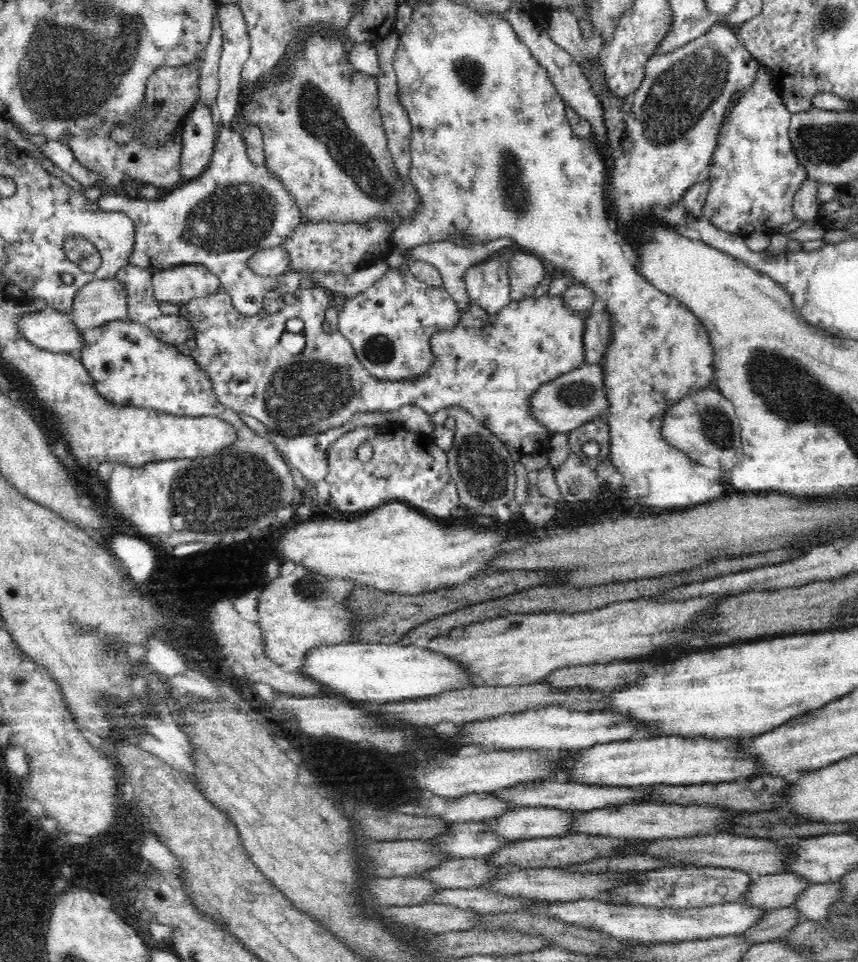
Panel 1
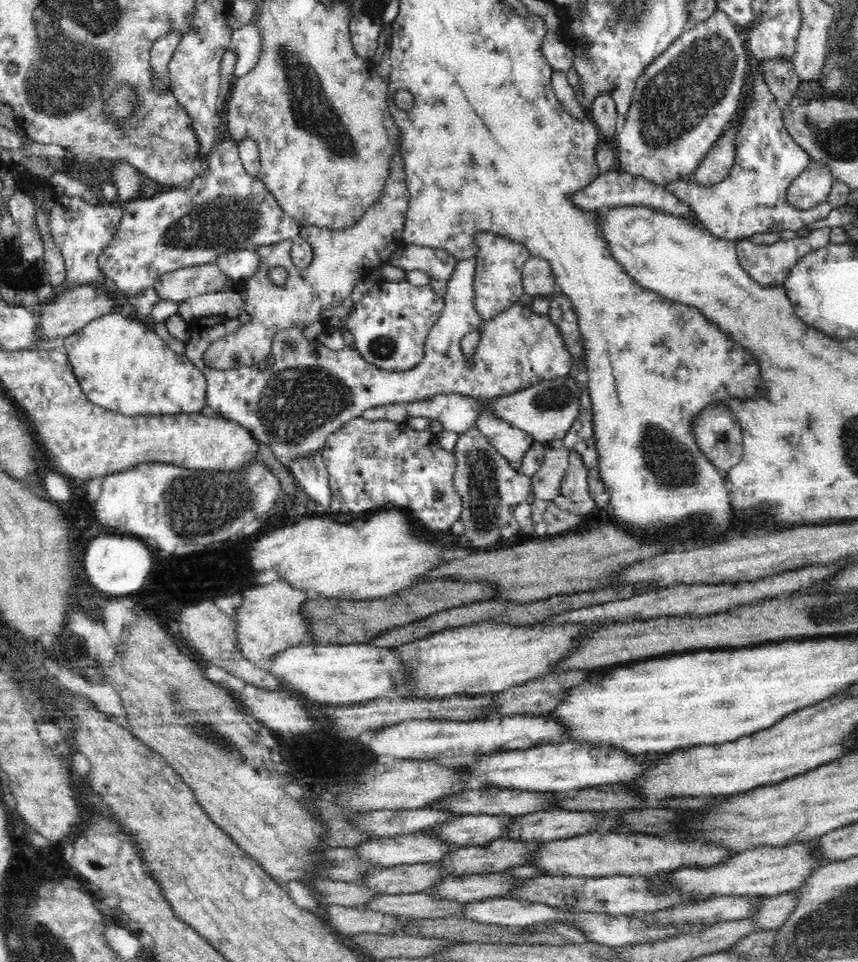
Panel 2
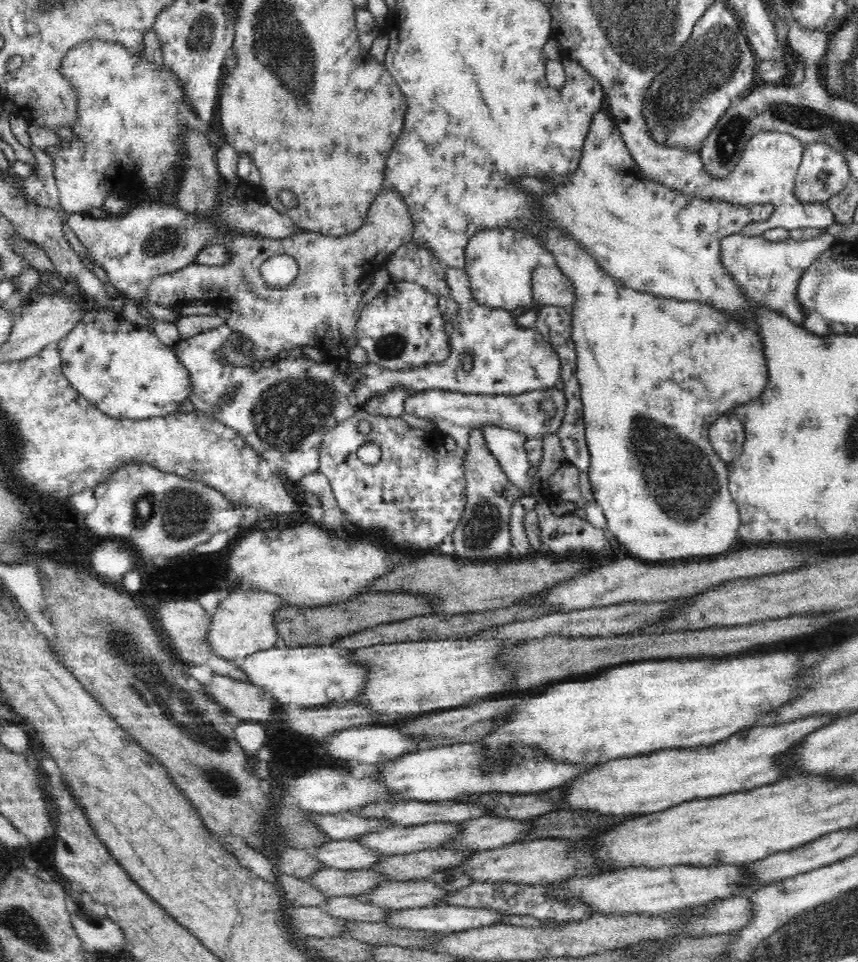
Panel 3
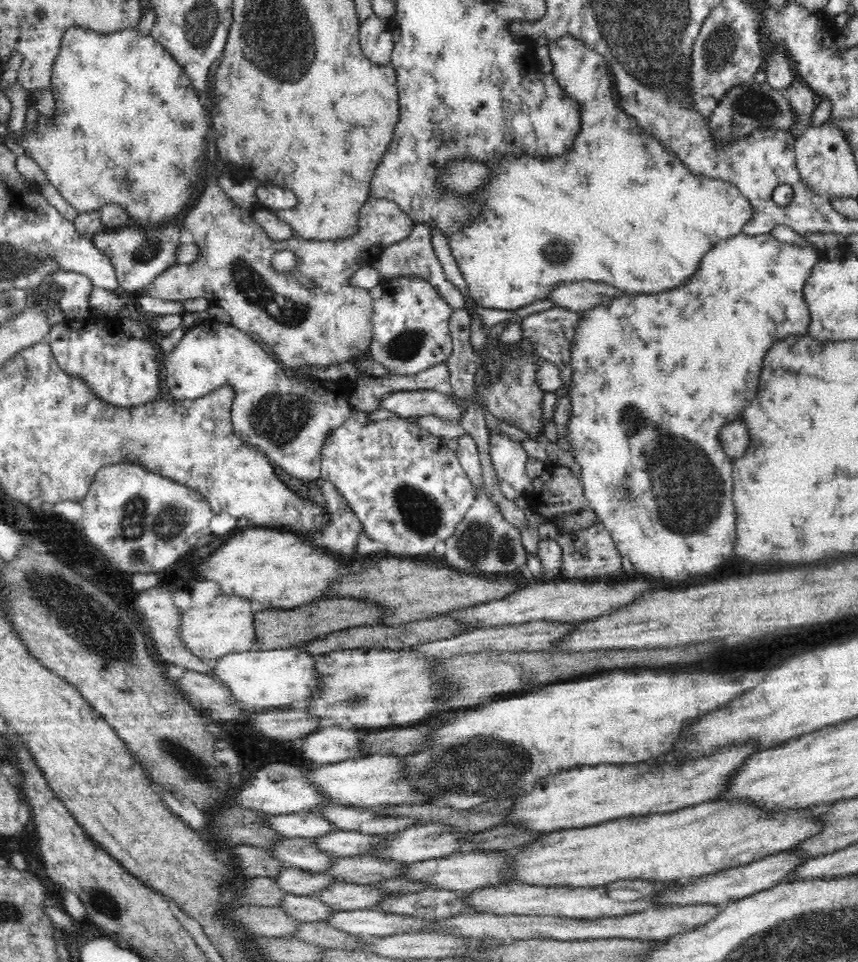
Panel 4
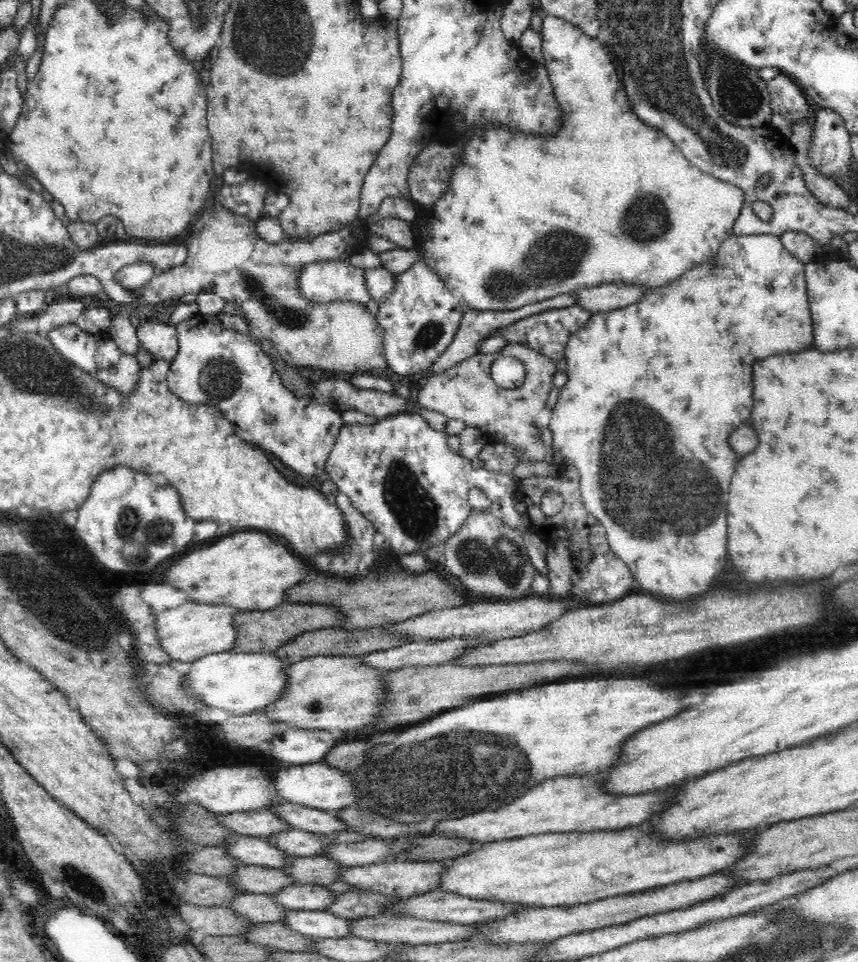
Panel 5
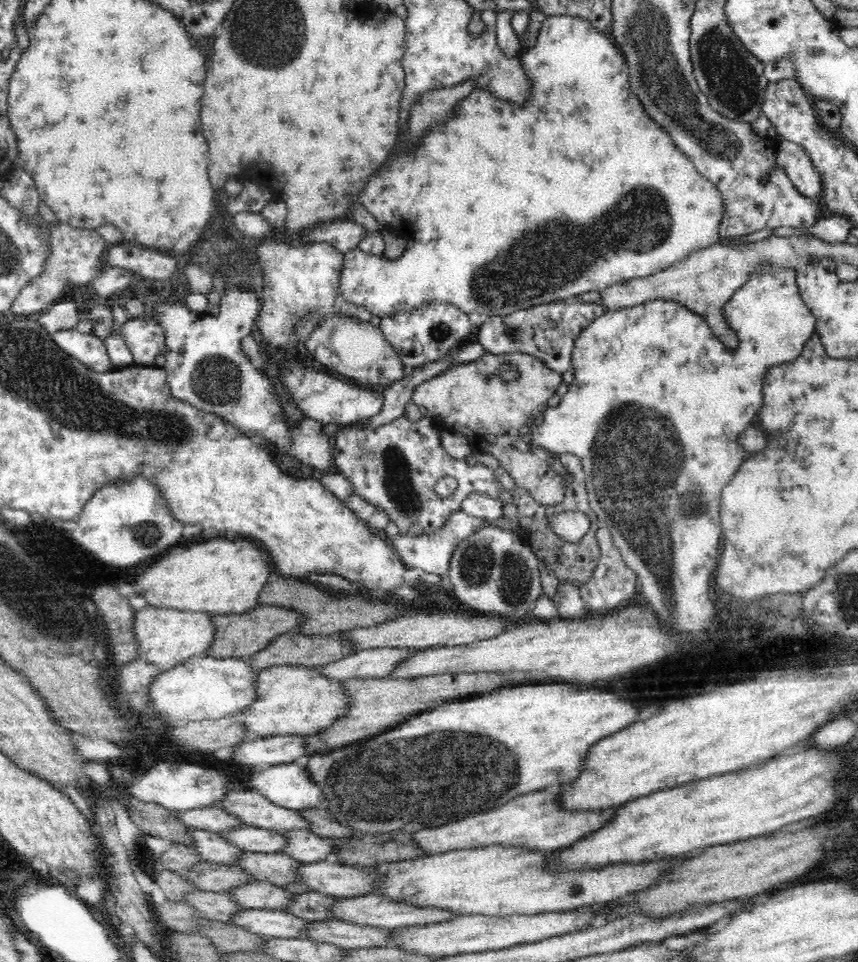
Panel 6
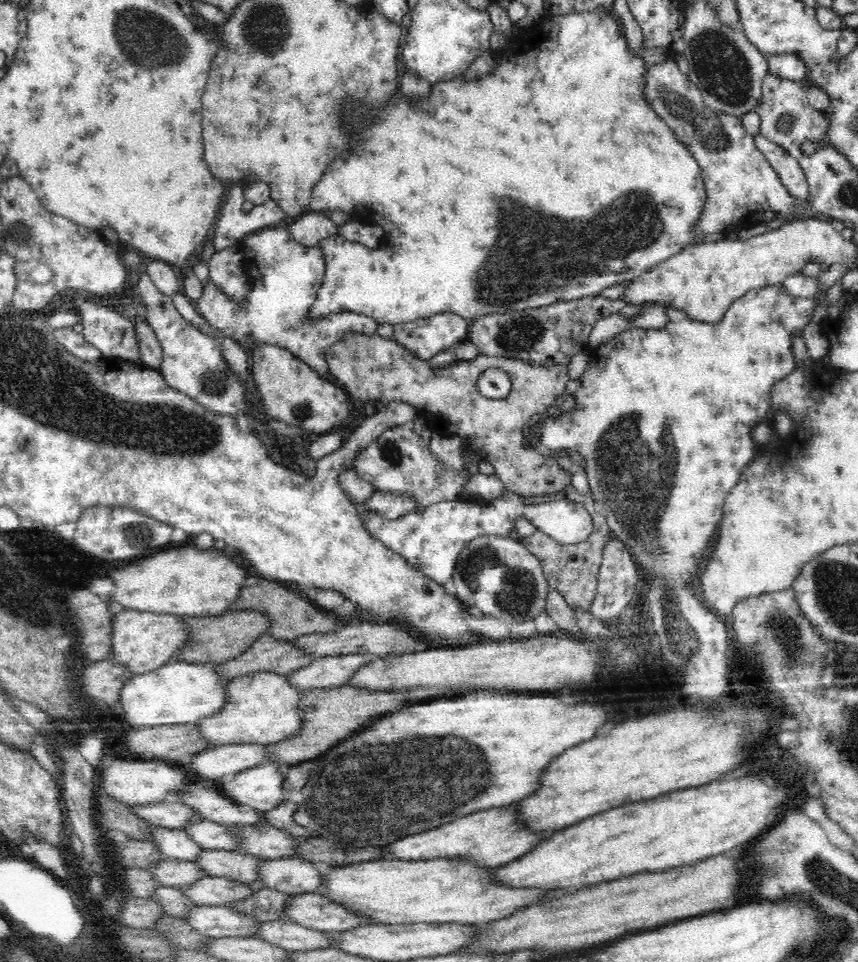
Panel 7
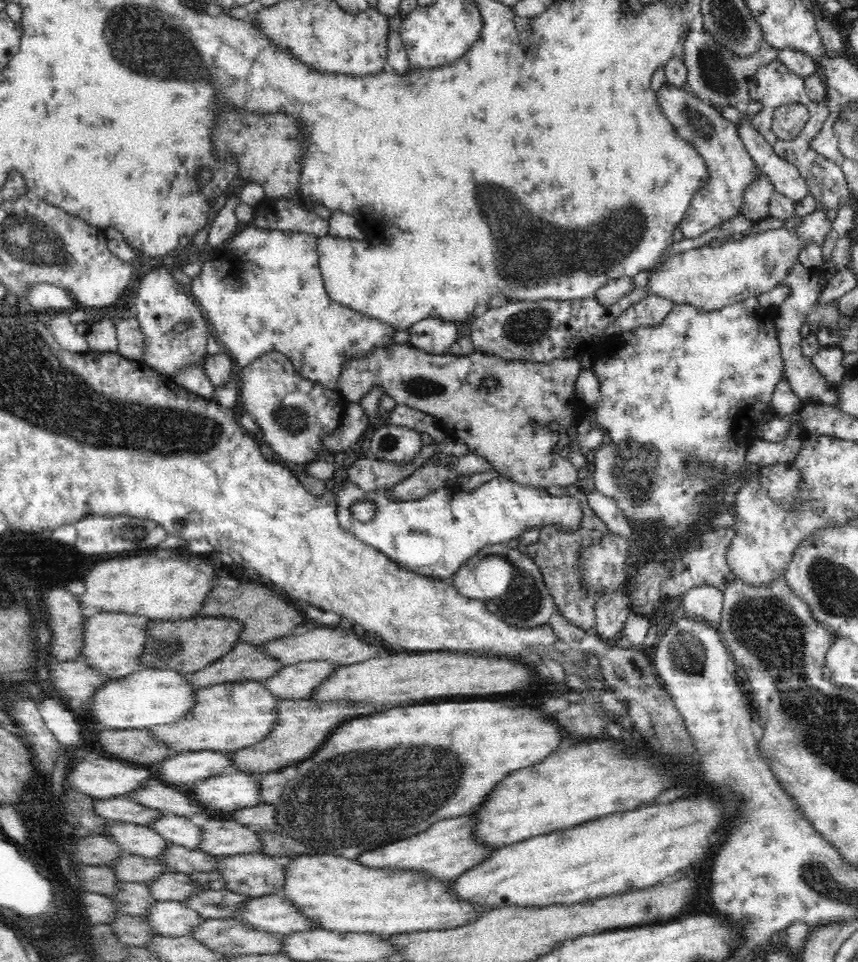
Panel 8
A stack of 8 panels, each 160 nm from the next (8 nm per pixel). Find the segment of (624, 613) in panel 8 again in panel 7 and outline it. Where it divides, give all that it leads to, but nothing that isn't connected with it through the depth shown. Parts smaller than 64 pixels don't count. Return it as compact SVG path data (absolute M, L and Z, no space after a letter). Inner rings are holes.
M613 535L608 536L603 550L595 599L591 604L590 611L598 620L611 628L615 625L616 618L626 610L626 606L634 598L636 584L638 584L638 569L639 567L627 546Z

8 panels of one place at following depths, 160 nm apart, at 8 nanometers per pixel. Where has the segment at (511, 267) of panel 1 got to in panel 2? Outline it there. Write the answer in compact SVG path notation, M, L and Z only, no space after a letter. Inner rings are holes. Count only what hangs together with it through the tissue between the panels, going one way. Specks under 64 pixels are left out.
M530 256L522 266L522 287L530 296L550 296L562 293L556 284L550 263L544 258Z

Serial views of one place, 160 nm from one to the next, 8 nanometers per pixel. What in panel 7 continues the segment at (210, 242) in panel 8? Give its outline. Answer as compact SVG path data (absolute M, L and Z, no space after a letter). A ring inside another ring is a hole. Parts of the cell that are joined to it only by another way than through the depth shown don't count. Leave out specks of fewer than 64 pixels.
M242 183L230 188L224 199L220 220L215 224L213 240L215 252L240 244L240 240L248 233L258 229L273 228L287 215L272 199L244 213L242 206L246 200Z

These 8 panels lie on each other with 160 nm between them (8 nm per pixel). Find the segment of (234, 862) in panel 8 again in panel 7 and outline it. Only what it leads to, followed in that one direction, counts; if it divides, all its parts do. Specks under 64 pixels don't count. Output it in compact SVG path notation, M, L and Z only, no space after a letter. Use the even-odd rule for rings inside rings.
M297 857L260 861L258 875L264 887L290 895L316 893L324 882L314 865Z

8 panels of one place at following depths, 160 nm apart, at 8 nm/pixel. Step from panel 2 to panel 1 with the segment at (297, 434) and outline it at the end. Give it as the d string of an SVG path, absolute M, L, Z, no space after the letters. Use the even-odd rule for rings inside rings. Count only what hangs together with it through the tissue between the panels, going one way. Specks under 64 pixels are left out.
M218 286L218 292L216 294L210 294L210 296L202 296L202 298L194 298L187 303L182 304L179 307L179 314L182 317L190 321L190 326L193 328L195 333L195 344L196 348L192 350L191 356L196 362L197 366L205 373L205 376L212 382L214 393L218 397L218 401L222 405L227 406L230 410L234 410L238 414L244 414L248 416L253 416L256 420L262 422L262 424L268 429L268 433L274 435L280 435L288 439L297 438L300 436L313 436L319 433L327 432L331 429L340 429L343 425L346 425L352 419L353 414L363 413L364 411L378 411L378 412L394 412L404 405L412 405L418 408L421 408L426 414L432 415L436 414L438 410L446 408L446 406L461 406L464 410L467 410L473 417L484 426L494 437L498 437L505 445L510 448L514 448L516 452L521 454L532 454L532 453L546 453L548 454L551 446L550 441L553 438L552 433L546 429L546 427L540 425L536 419L531 415L530 408L530 398L534 396L534 392L539 390L542 384L546 382L552 382L564 374L569 374L572 370L577 370L585 364L585 352L584 352L584 343L583 343L583 334L584 334L584 325L585 318L589 314L577 314L577 312L572 312L562 300L561 295L549 296L543 295L541 297L528 297L525 299L520 299L519 301L511 300L498 314L489 314L482 312L482 310L473 305L467 311L462 311L459 314L459 321L456 323L456 326L453 326L449 329L439 330L435 332L430 337L430 350L434 356L434 366L424 372L422 376L414 378L414 380L404 380L404 382L387 382L386 380L376 379L370 372L367 372L364 369L362 363L359 362L359 359L356 356L355 350L353 349L352 343L340 333L339 330L333 331L326 334L324 332L324 313L328 308L328 302L330 301L329 295L326 293L324 288L321 287L310 287L303 291L296 291L296 302L290 305L284 306L280 312L276 314L268 314L265 318L259 318L258 315L248 316L240 314L231 303L231 296L225 293L223 286ZM290 318L300 318L304 322L304 328L302 333L306 336L306 346L302 350L302 354L298 356L292 356L288 354L286 350L278 348L278 338L284 334L286 330L285 324Z

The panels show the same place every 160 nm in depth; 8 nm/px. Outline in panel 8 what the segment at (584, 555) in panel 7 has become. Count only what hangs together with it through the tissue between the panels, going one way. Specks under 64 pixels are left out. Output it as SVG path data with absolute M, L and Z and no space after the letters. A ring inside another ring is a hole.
M577 483L571 484L570 487L550 486L547 492L554 497L572 496L580 502L583 510L583 517L580 526L576 530L562 530L556 524L544 526L539 531L537 542L530 544L524 550L534 559L538 568L541 570L546 586L549 588L556 608L564 618L576 626L584 628L586 631L594 631L596 619L594 606L599 595L595 590L590 590L583 585L579 573L579 552L588 545L599 541L609 530L602 519L589 507L587 494L580 490Z

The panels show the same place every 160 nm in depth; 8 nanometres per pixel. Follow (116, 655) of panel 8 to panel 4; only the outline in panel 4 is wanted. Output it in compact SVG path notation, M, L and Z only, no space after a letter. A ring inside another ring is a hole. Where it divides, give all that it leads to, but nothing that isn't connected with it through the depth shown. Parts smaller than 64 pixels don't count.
M230 594L219 595L207 607L192 607L181 612L179 637L194 656L208 662L216 661L225 654L254 650L256 646L254 613L250 600Z

